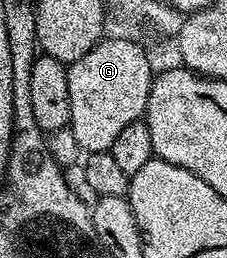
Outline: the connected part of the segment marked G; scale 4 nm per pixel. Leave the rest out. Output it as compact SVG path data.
M104 38L89 50L89 54L81 54L67 69L69 78L69 102L71 103L71 122L69 132L75 135L75 140L84 148L84 153L106 152L113 146L113 138L129 126L129 122L144 119L149 94L151 93L151 60L147 52L139 44L131 40L110 40Z

